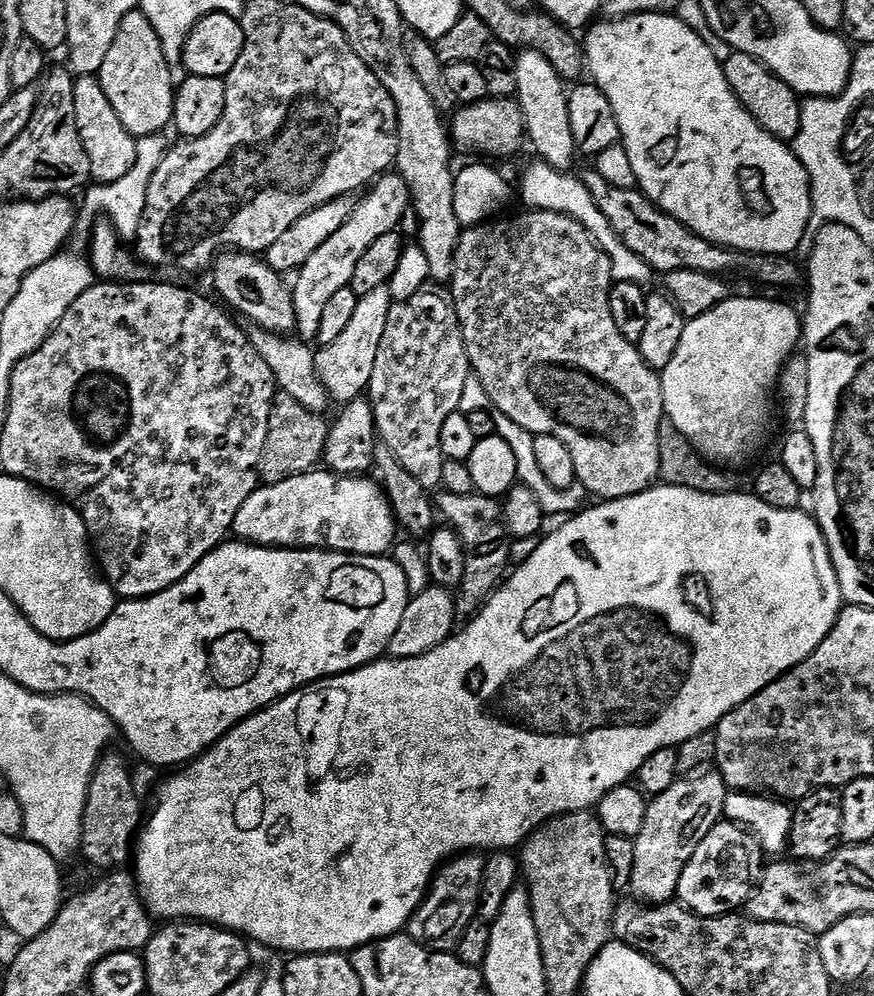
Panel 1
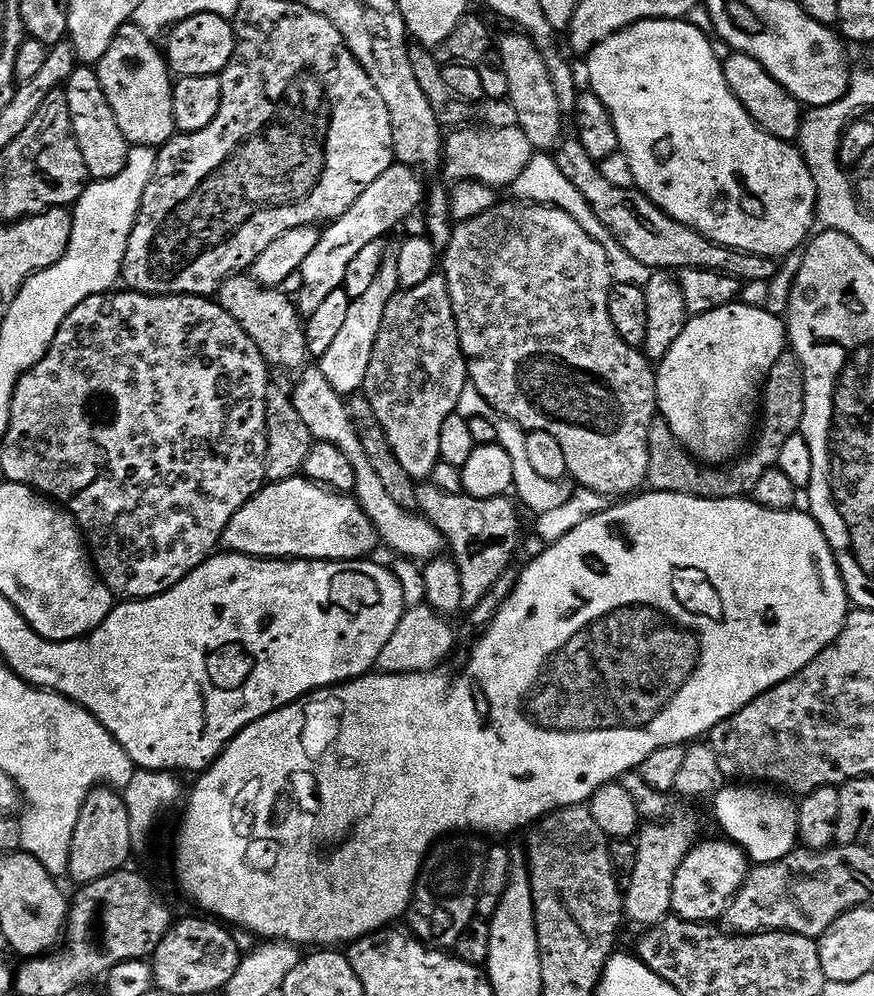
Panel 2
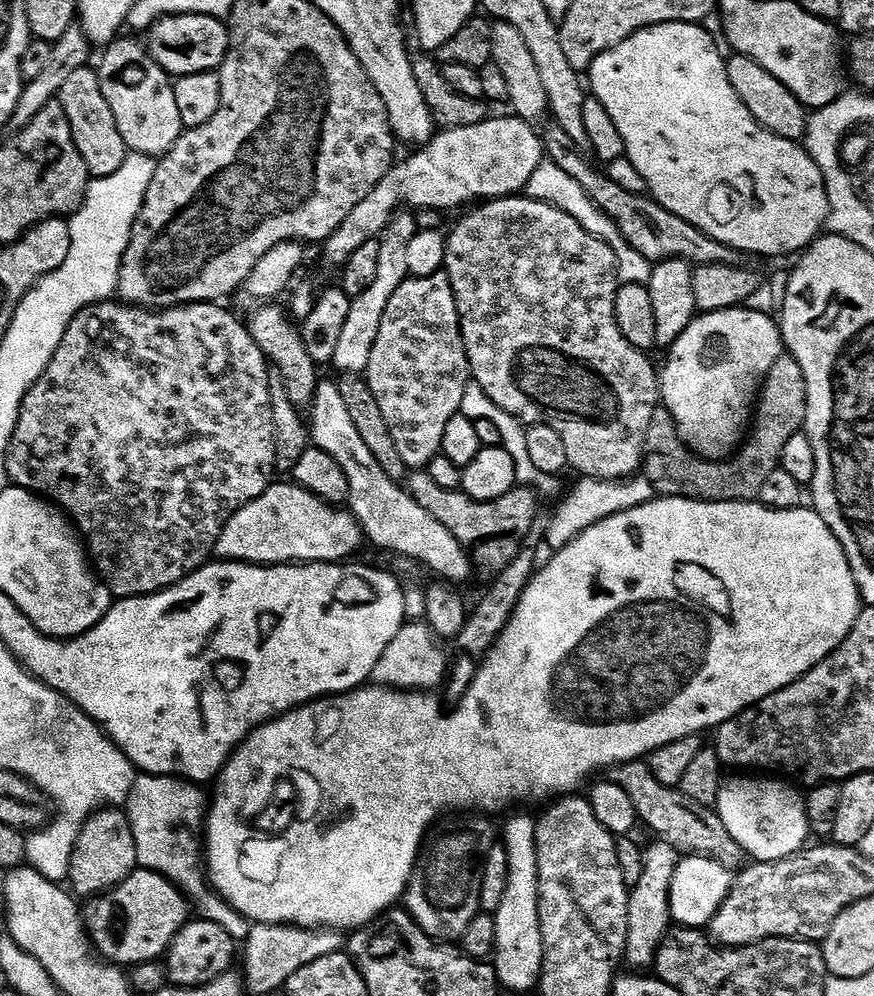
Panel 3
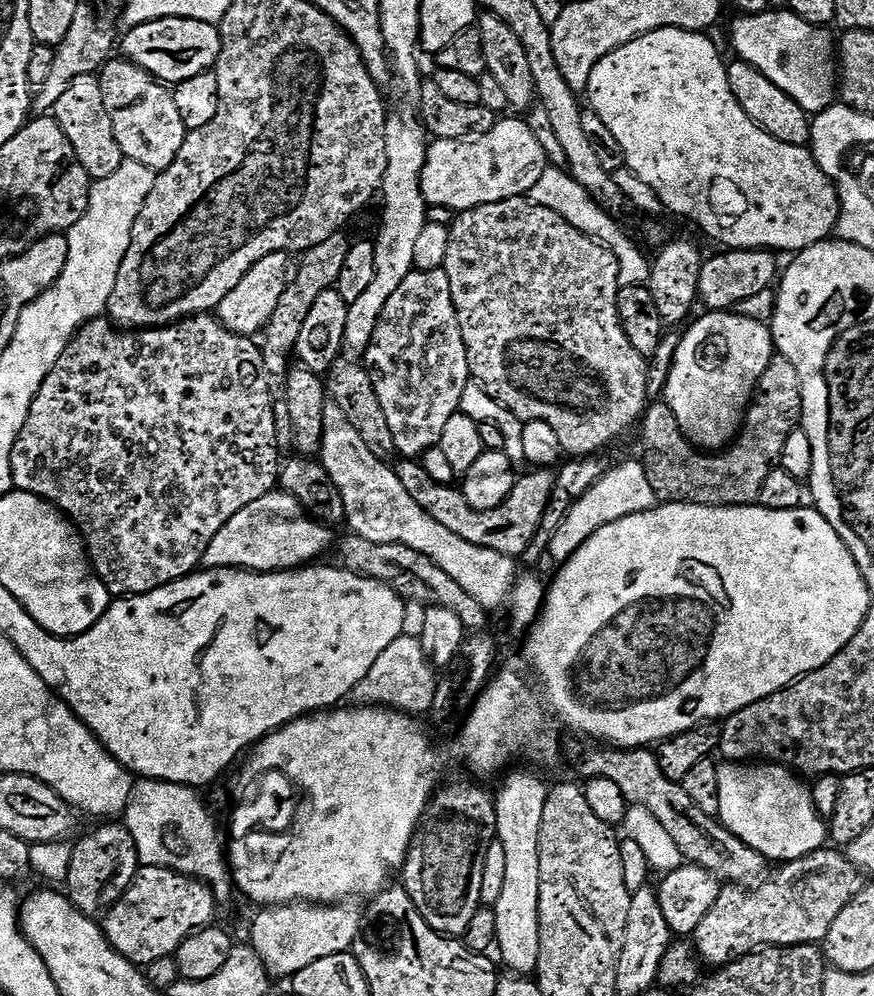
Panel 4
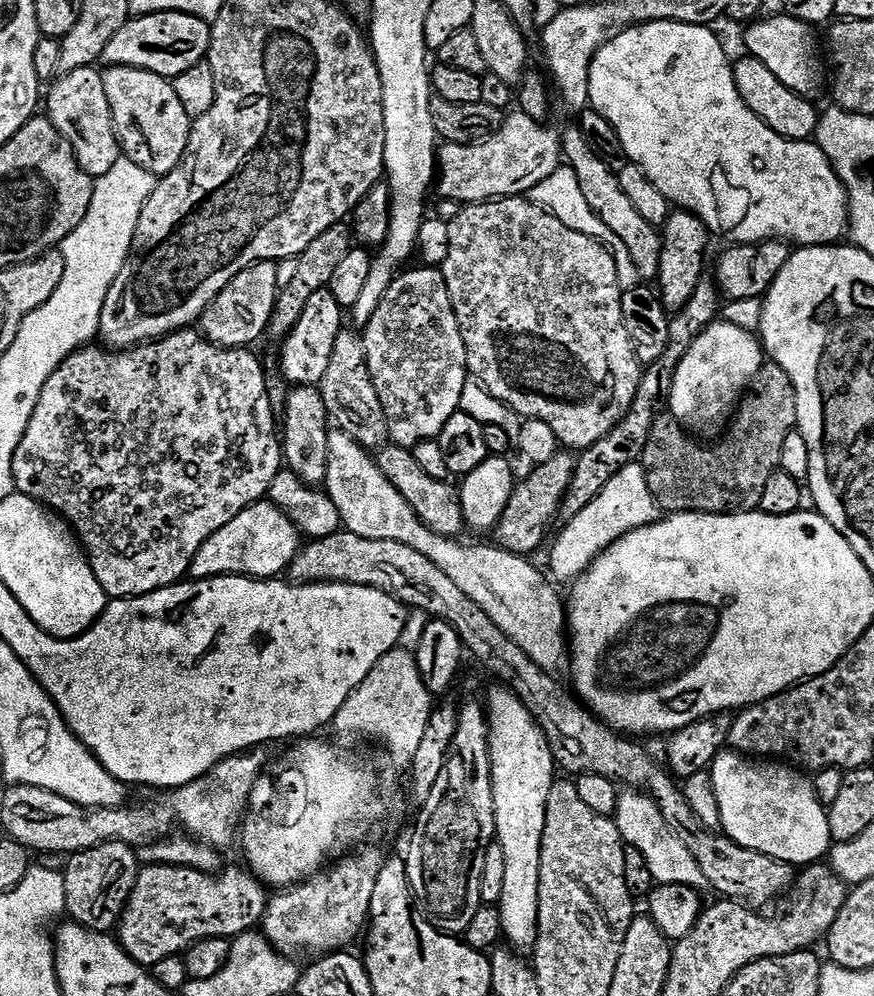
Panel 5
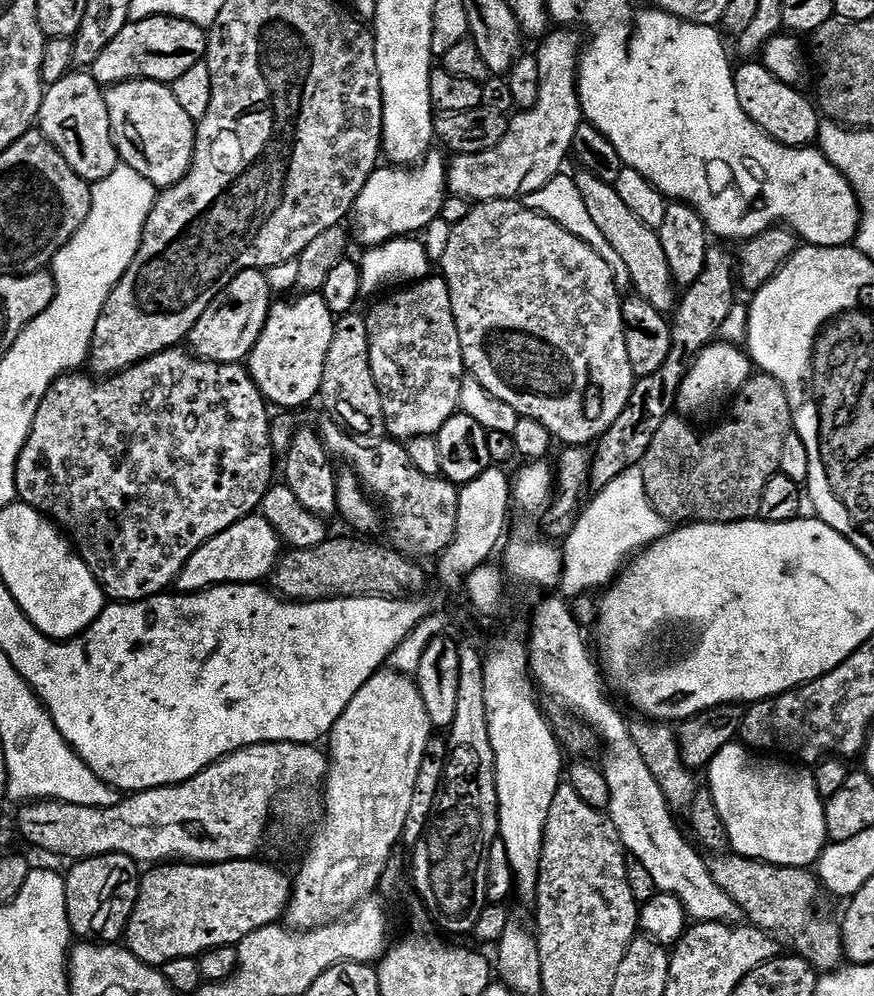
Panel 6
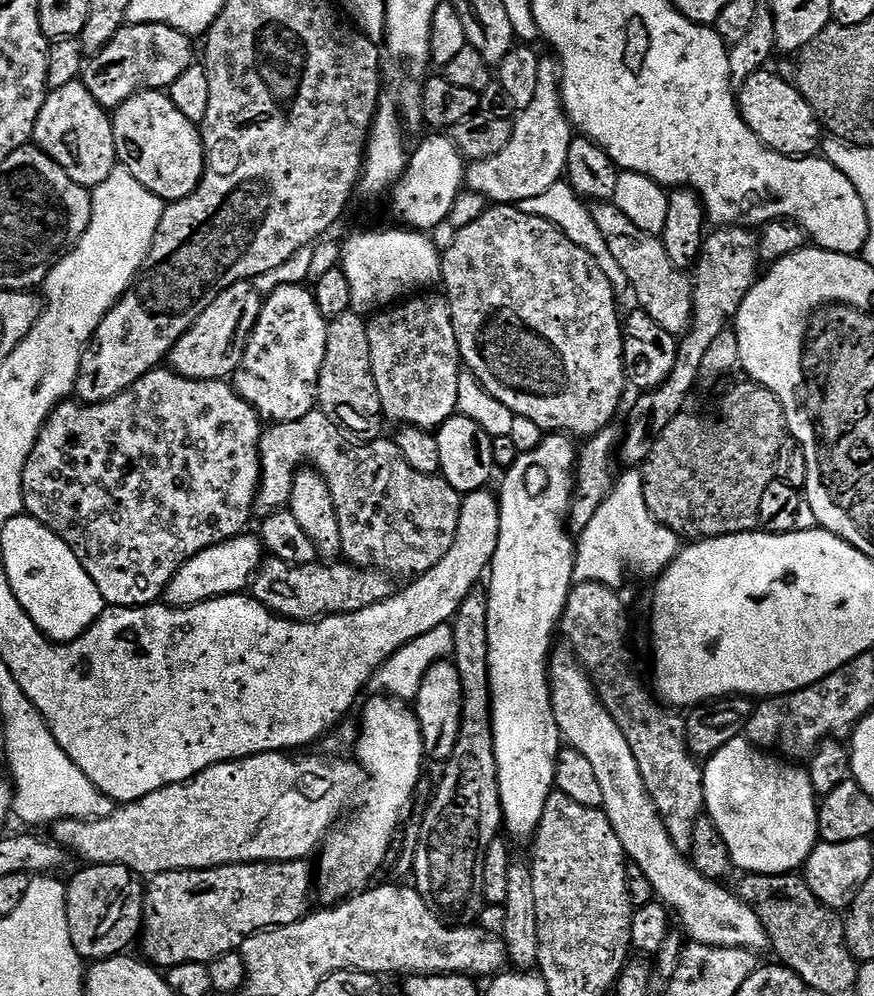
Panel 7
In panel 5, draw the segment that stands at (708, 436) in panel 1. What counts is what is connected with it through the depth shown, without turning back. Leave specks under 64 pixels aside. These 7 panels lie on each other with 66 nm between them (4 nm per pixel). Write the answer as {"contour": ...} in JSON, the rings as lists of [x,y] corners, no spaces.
{"contour":[[[725,322],[712,323],[694,340],[677,368],[667,402],[670,415],[693,437],[719,437],[727,429],[742,393],[765,363],[766,353],[757,333]]]}

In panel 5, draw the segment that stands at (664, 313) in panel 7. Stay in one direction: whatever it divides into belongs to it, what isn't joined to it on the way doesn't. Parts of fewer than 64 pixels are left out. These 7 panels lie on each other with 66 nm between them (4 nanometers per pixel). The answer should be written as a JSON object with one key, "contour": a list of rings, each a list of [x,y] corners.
{"contour":[[[578,126],[563,129],[562,156],[567,167],[572,168],[574,174],[578,174],[582,195],[586,198],[586,202],[590,202],[590,210],[594,210],[594,214],[598,214],[598,218],[602,218],[602,222],[606,224],[610,234],[614,234],[622,242],[622,246],[626,246],[626,250],[630,250],[630,259],[633,260],[641,281],[655,281],[664,249],[664,242],[657,225],[646,222],[646,218],[642,218],[642,214],[638,214],[634,202],[630,202],[630,198],[626,198],[626,190],[622,190],[619,175],[611,172],[608,169],[608,163],[590,150],[590,144],[586,142],[586,138]]]}

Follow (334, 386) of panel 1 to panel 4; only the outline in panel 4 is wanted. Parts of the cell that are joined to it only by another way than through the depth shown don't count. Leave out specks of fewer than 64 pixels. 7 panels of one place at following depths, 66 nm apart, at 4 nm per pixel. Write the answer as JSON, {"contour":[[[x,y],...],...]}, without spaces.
{"contour":[[[415,107],[404,108],[401,112],[393,111],[389,115],[386,126],[388,165],[382,185],[384,213],[380,216],[380,229],[377,230],[376,236],[374,235],[374,282],[370,282],[358,302],[348,305],[346,314],[344,348],[352,351],[353,357],[360,358],[365,355],[386,300],[393,296],[394,290],[397,290],[415,269],[414,242],[428,223],[429,205],[424,203],[420,175],[424,173],[429,143],[428,130]]]}

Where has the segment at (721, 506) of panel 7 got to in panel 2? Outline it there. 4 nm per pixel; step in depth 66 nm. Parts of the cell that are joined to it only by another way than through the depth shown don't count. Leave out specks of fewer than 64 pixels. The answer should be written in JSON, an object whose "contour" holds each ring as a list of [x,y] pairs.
{"contour":[[[785,350],[764,378],[762,419],[758,424],[758,435],[747,454],[741,455],[739,459],[727,466],[705,466],[697,462],[692,453],[676,439],[668,423],[663,418],[657,418],[653,420],[648,435],[650,466],[647,487],[653,492],[686,494],[703,500],[738,500],[751,497],[754,486],[758,486],[762,474],[776,467],[778,454],[782,454],[784,443],[797,436],[803,429],[805,410],[804,367],[795,352]]]}

